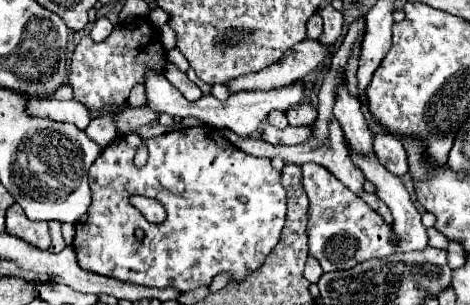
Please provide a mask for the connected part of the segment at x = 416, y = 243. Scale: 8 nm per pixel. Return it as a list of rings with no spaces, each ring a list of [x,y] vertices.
[[[351,150],[351,156],[353,156],[353,162],[363,170],[365,178],[375,184],[377,196],[379,196],[381,200],[385,200],[385,204],[389,204],[389,208],[391,208],[391,212],[393,212],[393,218],[395,218],[395,220],[393,220],[393,230],[395,230],[397,236],[399,236],[399,250],[405,250],[405,252],[427,250],[427,248],[429,248],[427,228],[423,226],[419,210],[413,206],[413,200],[411,200],[411,196],[409,196],[409,192],[407,192],[405,186],[397,180],[397,176],[391,174],[391,172],[387,172],[387,170],[379,164],[379,160],[375,160],[375,156],[369,156],[369,160],[365,160],[365,156],[357,156],[357,152],[353,152],[353,150]]]

